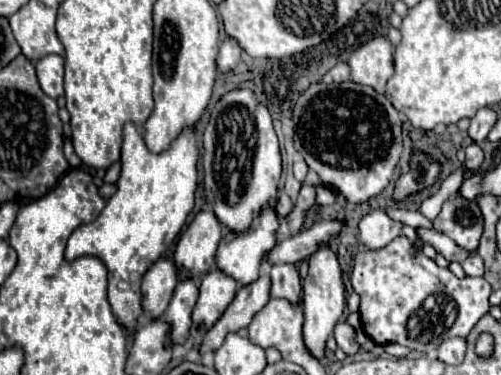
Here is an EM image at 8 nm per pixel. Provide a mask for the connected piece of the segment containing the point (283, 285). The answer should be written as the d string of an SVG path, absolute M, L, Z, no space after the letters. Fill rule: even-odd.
M290 263L272 265L270 277L272 277L272 289L270 289L272 297L284 297L286 301L292 301L292 305L300 303L302 285L298 269L294 265Z

